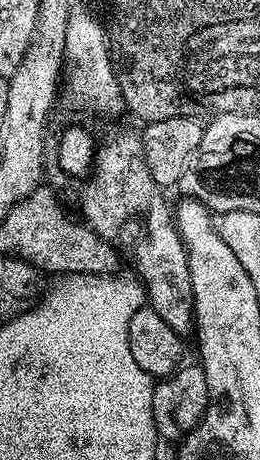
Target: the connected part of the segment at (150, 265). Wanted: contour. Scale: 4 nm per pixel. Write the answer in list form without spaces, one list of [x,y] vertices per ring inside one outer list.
[[[164,200],[157,205],[152,204],[143,223],[145,231],[141,243],[135,249],[135,269],[144,288],[148,308],[160,315],[175,334],[188,336],[194,328],[193,287],[187,249],[175,229],[172,208]]]

